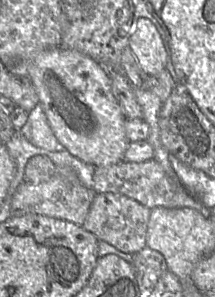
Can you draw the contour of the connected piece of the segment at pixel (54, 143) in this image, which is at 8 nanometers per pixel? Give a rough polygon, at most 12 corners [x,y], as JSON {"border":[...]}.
{"border":[[41,103],[28,114],[20,132],[48,151],[65,147],[53,134]]}

